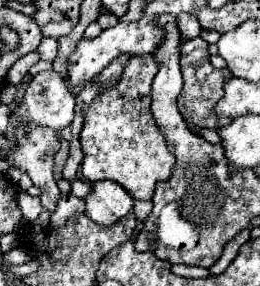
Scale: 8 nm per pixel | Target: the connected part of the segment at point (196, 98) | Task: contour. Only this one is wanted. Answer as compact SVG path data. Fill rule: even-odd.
M201 37L195 39L183 39L181 43L181 71L183 71L183 89L177 97L177 107L189 127L189 131L193 131L195 135L199 135L201 129L221 129L227 123L231 123L231 119L227 117L219 117L215 113L215 105L217 101L223 97L223 83L225 79L231 79L231 71L229 69L215 69L209 61L209 49L207 49L207 41L203 41Z

